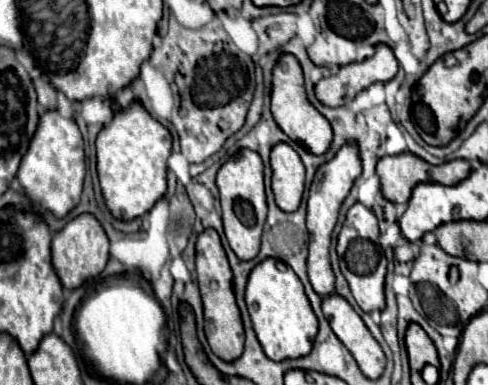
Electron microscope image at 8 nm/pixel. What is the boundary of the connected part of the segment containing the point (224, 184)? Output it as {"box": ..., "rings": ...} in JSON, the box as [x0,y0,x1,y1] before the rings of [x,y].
{"box":[216,149,268,261],"rings":[[[242,149],[220,167],[216,177],[216,185],[220,191],[220,205],[222,205],[224,233],[228,237],[232,251],[240,261],[250,261],[260,251],[260,235],[268,211],[262,173],[264,173],[264,165],[260,157],[256,157],[256,153],[252,153],[250,149]]]}

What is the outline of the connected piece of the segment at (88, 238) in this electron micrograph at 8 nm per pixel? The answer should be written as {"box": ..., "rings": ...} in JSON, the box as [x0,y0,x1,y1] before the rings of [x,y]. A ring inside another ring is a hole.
{"box":[52,213,110,289],"rings":[[[82,213],[76,219],[72,219],[70,223],[66,223],[52,237],[52,265],[54,265],[62,285],[68,289],[74,289],[74,287],[80,287],[88,277],[98,275],[106,267],[106,261],[110,257],[108,249],[110,249],[110,241],[106,237],[106,231],[94,215]]]}

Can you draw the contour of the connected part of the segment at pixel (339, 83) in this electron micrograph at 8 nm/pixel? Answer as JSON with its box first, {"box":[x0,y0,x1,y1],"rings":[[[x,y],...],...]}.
{"box":[316,45,398,107],"rings":[[[376,45],[376,53],[360,63],[350,63],[340,67],[332,77],[324,77],[316,85],[316,97],[328,107],[342,107],[350,103],[360,91],[370,85],[394,79],[398,73],[398,61],[388,45]]]}

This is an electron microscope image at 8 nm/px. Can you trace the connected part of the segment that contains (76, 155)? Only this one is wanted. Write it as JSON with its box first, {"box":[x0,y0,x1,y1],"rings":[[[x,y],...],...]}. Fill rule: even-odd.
{"box":[18,111,84,217],"rings":[[[44,111],[18,169],[22,191],[38,201],[44,209],[52,211],[56,217],[64,217],[80,201],[84,175],[84,139],[76,121],[72,117],[62,117],[58,111]]]}

